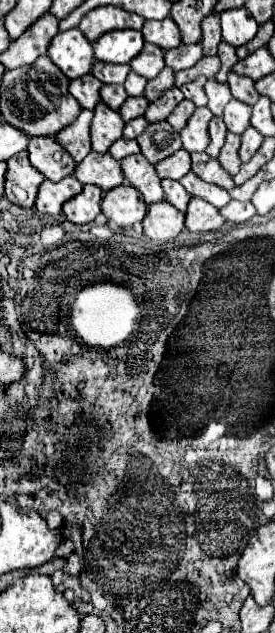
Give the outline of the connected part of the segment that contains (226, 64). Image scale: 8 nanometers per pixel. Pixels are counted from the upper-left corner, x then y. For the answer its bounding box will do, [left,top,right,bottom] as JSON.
[216,42,238,82]

